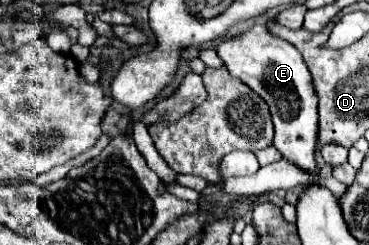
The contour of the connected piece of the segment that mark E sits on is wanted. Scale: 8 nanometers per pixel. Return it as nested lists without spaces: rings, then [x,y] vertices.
[[[252,25],[244,33],[224,39],[216,45],[216,53],[222,59],[228,73],[252,91],[256,91],[270,107],[274,121],[274,147],[284,155],[284,159],[296,163],[308,173],[316,175],[316,129],[318,129],[318,101],[312,91],[312,81],[304,59],[292,43],[272,35],[266,25]]]

